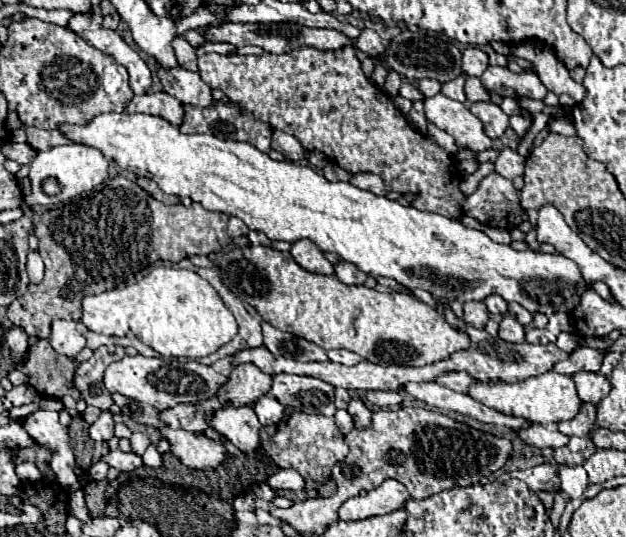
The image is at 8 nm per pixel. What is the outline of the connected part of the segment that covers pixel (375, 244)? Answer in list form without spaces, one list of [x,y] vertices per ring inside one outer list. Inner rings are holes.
[[[129,112],[99,114],[87,124],[59,124],[57,130],[77,144],[99,148],[103,156],[113,160],[121,170],[147,176],[149,180],[157,182],[165,194],[175,194],[179,198],[189,196],[207,210],[237,216],[251,230],[261,230],[271,240],[297,242],[307,238],[315,242],[319,250],[339,254],[345,262],[355,264],[369,276],[393,278],[405,288],[423,288],[435,298],[469,302],[499,294],[507,302],[519,302],[531,314],[543,312],[545,316],[551,316],[553,312],[571,314],[579,306],[581,294],[585,292],[585,278],[579,266],[563,254],[539,254],[533,250],[519,252],[511,246],[493,242],[487,234],[467,228],[459,220],[433,212],[421,212],[413,206],[401,206],[389,198],[359,190],[349,182],[327,182],[309,166],[299,166],[285,160],[275,162],[255,146],[249,146],[249,142],[221,140],[211,134],[181,134],[163,118]]]

